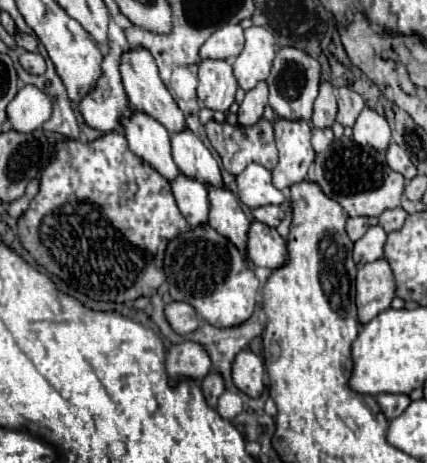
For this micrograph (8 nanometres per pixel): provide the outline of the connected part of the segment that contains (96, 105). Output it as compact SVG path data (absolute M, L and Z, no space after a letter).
M110 19L108 37L110 37L108 47L102 47L102 55L106 55L104 61L102 61L102 71L104 71L104 75L102 75L100 81L96 83L96 89L80 101L80 113L82 113L84 121L86 121L92 129L98 129L98 131L102 131L102 133L110 133L110 131L122 129L122 121L132 115L132 107L130 107L128 95L124 93L124 85L122 85L122 79L120 79L120 71L118 71L120 55L122 55L122 51L128 47L128 41L126 41L126 37L124 37L124 29L122 29L114 19Z

